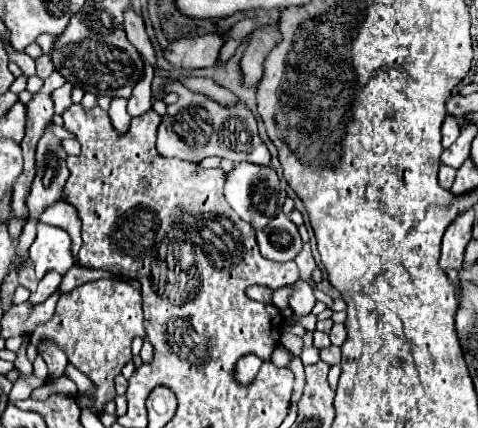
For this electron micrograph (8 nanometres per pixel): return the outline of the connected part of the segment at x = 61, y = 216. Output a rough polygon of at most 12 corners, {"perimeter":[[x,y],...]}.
{"perimeter":[[66,202],[41,214],[39,223],[60,227],[72,242],[72,258],[82,246],[80,218]]}

